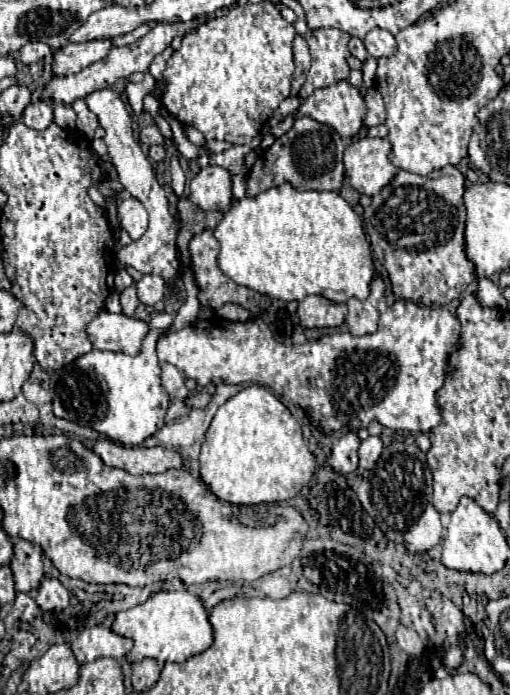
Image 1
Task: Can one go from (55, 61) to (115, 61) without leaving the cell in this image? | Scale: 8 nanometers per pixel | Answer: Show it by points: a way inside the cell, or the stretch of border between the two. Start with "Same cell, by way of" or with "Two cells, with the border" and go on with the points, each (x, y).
Two cells, with the border (53, 77), (77, 74), (84, 68), (94, 64), (94, 62), (105, 58), (113, 48)

